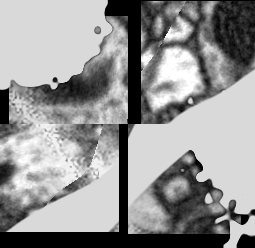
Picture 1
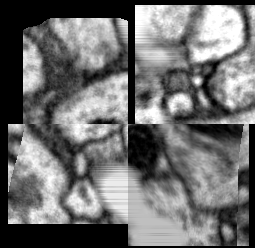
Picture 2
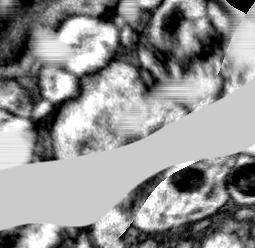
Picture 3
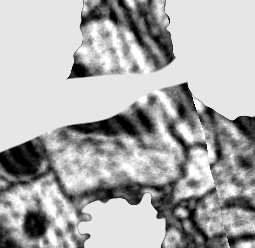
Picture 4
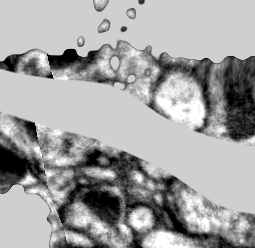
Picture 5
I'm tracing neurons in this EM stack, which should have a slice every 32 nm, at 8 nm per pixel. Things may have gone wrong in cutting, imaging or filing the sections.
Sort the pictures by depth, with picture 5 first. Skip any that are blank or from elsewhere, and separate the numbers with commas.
5, 3, 2, 1, 4

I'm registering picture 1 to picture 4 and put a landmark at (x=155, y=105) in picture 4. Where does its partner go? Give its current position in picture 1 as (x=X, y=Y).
(x=116, y=61)

